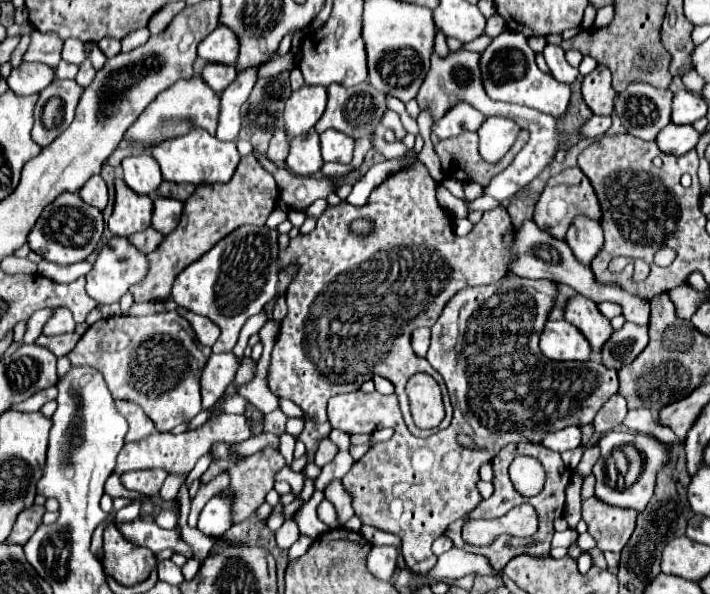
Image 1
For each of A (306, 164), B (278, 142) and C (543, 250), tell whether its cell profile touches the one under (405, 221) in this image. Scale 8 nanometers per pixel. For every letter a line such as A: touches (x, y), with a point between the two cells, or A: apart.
A: apart
B: apart
C: touches (507, 251)

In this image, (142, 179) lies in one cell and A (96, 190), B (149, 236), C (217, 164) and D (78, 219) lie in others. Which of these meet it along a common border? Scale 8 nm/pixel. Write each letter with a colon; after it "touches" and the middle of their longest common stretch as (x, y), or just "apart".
A: apart
B: apart
C: touches (158, 166)
D: apart

